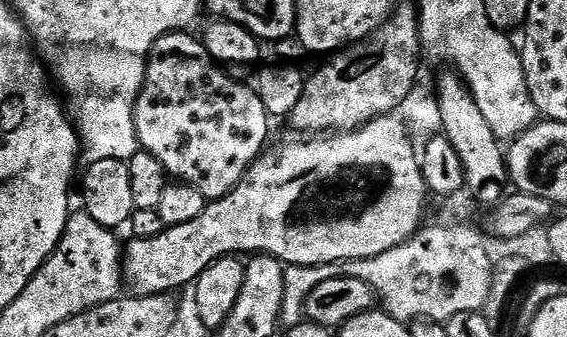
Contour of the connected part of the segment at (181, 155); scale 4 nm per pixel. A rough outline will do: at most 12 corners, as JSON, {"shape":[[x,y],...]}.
{"shape":[[201,37],[156,40],[139,147],[207,200],[268,146],[257,89]]}

